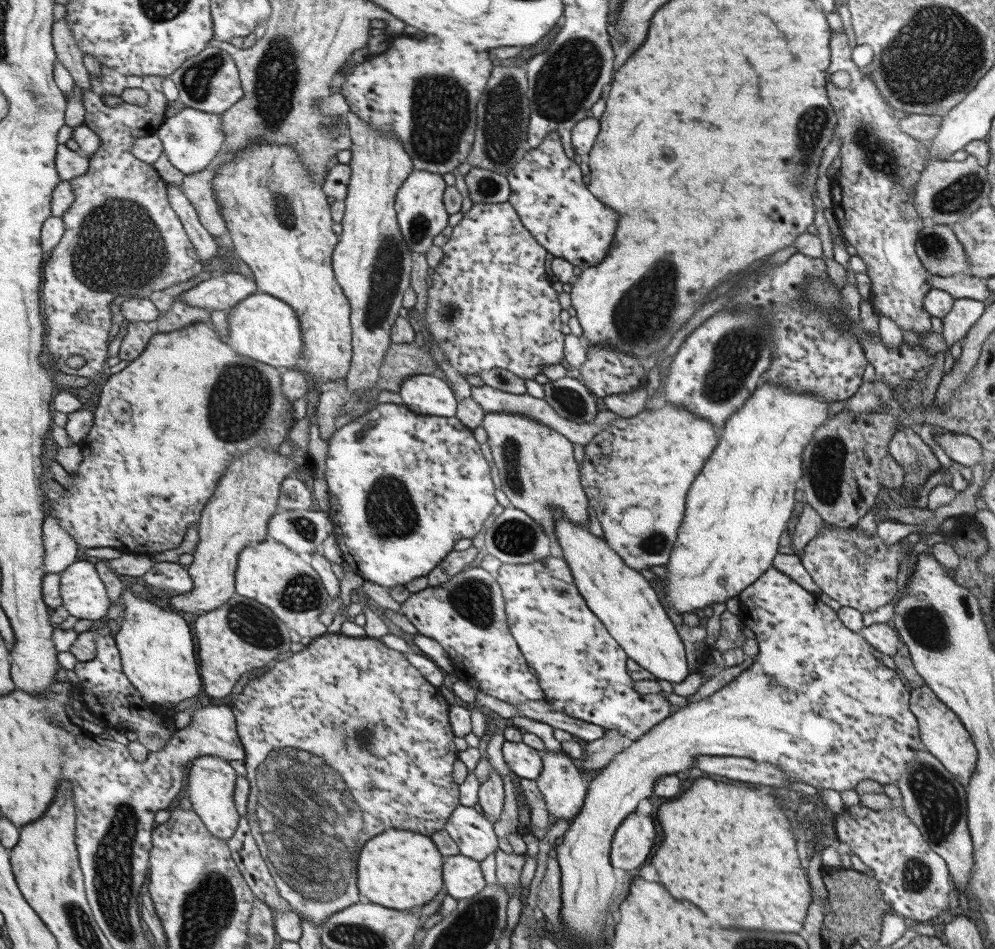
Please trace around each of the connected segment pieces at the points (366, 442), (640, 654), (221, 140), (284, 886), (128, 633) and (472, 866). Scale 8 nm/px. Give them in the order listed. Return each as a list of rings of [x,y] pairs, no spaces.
[[[376,404],[366,414],[343,426],[329,444],[326,478],[330,490],[331,508],[328,511],[337,526],[336,538],[348,564],[364,580],[375,582],[380,586],[393,587],[398,584],[408,584],[414,578],[430,575],[430,570],[434,571],[434,568],[437,568],[436,564],[440,564],[440,560],[448,552],[453,551],[454,542],[462,540],[462,538],[472,539],[472,536],[476,536],[482,530],[486,518],[492,514],[494,506],[498,506],[498,502],[494,498],[494,484],[492,484],[492,476],[490,476],[490,466],[488,466],[478,442],[474,440],[474,434],[460,423],[458,418],[418,414],[406,405]]]
[[[564,518],[556,520],[554,527],[562,554],[574,575],[575,585],[580,586],[578,589],[588,600],[588,606],[606,624],[628,658],[654,674],[656,680],[672,684],[682,682],[688,676],[690,664],[686,662],[687,650],[680,640],[682,636],[678,636],[672,620],[660,604],[658,594],[650,586],[650,580],[646,580],[642,572],[629,567],[606,539],[592,535],[588,528]]]
[[[186,107],[174,115],[169,115],[158,135],[164,142],[166,156],[170,162],[186,175],[192,175],[207,170],[223,153],[227,143],[227,132],[224,119],[218,113]]]
[[[328,633],[313,640],[302,652],[275,664],[273,669],[250,681],[234,704],[233,709],[239,719],[239,733],[247,751],[245,762],[252,785],[249,802],[250,826],[254,838],[257,838],[259,845],[265,849],[266,857],[277,873],[276,880],[282,896],[292,904],[302,918],[322,925],[330,920],[333,914],[354,906],[356,902],[360,902],[360,898],[364,898],[364,894],[360,894],[358,888],[358,862],[356,862],[356,858],[360,860],[360,848],[364,846],[364,842],[392,828],[416,831],[430,837],[435,832],[446,829],[451,814],[461,805],[459,784],[453,777],[452,767],[454,760],[458,760],[458,750],[454,744],[451,718],[448,718],[448,702],[438,692],[438,688],[434,688],[424,677],[418,668],[408,662],[406,655],[384,646],[380,639],[352,638],[342,633]]]
[[[127,589],[123,594],[126,616],[116,636],[124,668],[144,699],[156,705],[176,706],[200,696],[204,688],[201,666],[196,656],[196,638],[190,622],[170,606],[162,608],[147,597],[140,598]]]
[[[460,853],[444,862],[444,882],[447,894],[456,901],[476,897],[486,888],[480,862]]]

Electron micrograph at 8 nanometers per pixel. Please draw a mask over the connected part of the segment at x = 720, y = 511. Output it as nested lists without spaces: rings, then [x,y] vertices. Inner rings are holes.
[[[765,382],[759,389],[756,389],[755,394],[752,395],[747,404],[743,405],[729,421],[725,422],[722,429],[719,430],[717,447],[714,449],[712,456],[704,463],[704,470],[694,480],[692,488],[688,490],[688,496],[686,496],[686,516],[684,516],[684,522],[682,522],[680,532],[678,532],[678,540],[676,540],[678,544],[672,550],[672,560],[669,558],[666,570],[660,569],[657,571],[660,573],[660,577],[662,576],[662,580],[664,580],[666,602],[677,613],[701,613],[705,606],[712,606],[715,602],[725,602],[729,598],[739,596],[744,589],[747,589],[750,585],[754,585],[774,565],[775,557],[778,556],[780,536],[786,530],[788,520],[790,520],[790,516],[794,512],[794,504],[796,504],[794,484],[802,480],[802,453],[804,447],[812,440],[816,429],[828,422],[829,418],[832,418],[832,416],[829,416],[828,410],[830,410],[829,400],[826,400],[824,397],[815,397],[810,393],[795,393],[793,390],[785,389],[784,385],[777,386],[777,384]]]

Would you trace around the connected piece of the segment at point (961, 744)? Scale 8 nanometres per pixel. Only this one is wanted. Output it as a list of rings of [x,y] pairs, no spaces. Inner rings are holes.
[[[927,685],[912,690],[911,710],[919,719],[920,736],[925,744],[926,752],[938,759],[946,767],[946,770],[953,774],[958,784],[967,787],[977,765],[978,752],[970,733],[960,722],[955,711],[936,696],[935,692]]]

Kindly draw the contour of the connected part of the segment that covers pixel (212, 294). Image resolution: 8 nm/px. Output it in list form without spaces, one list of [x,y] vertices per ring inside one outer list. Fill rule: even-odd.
[[[228,274],[212,277],[189,291],[183,292],[181,300],[192,306],[213,310],[232,310],[249,296],[260,292],[256,278],[244,274]]]

